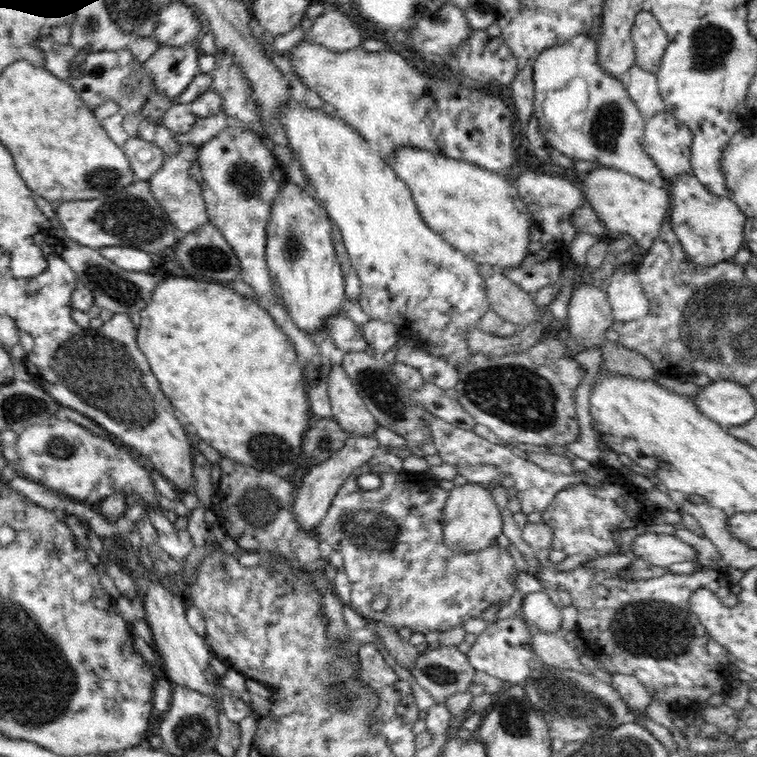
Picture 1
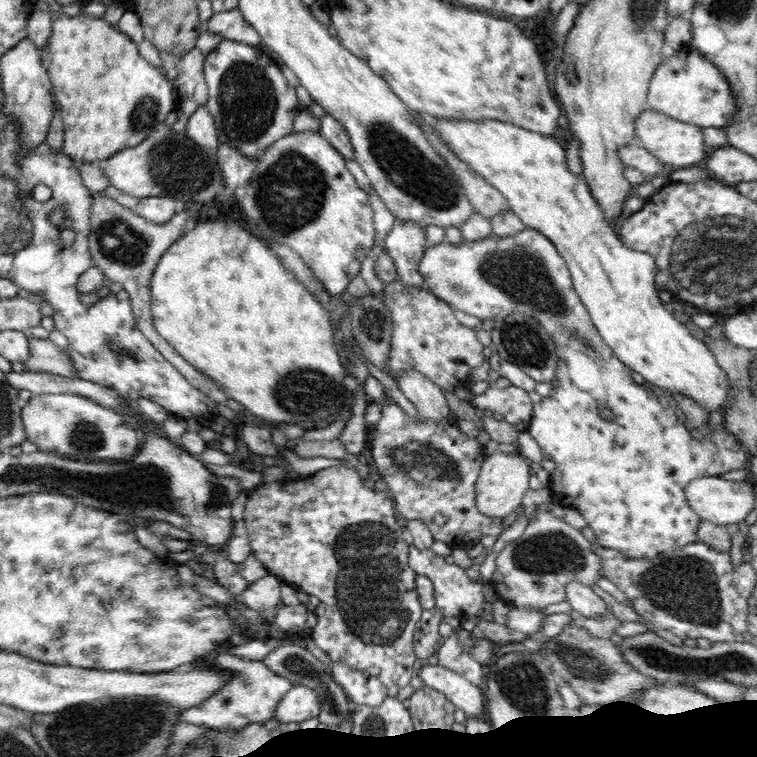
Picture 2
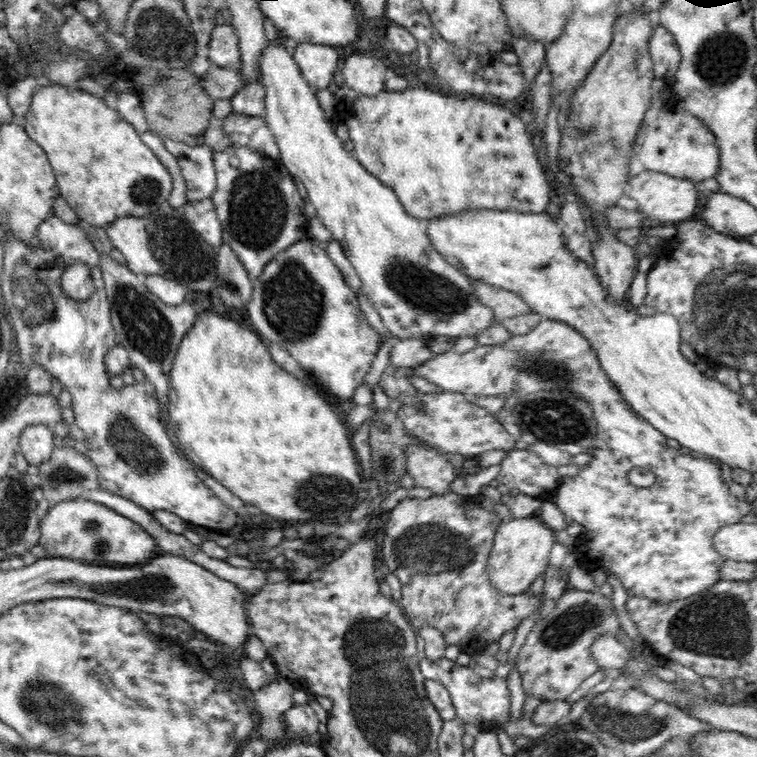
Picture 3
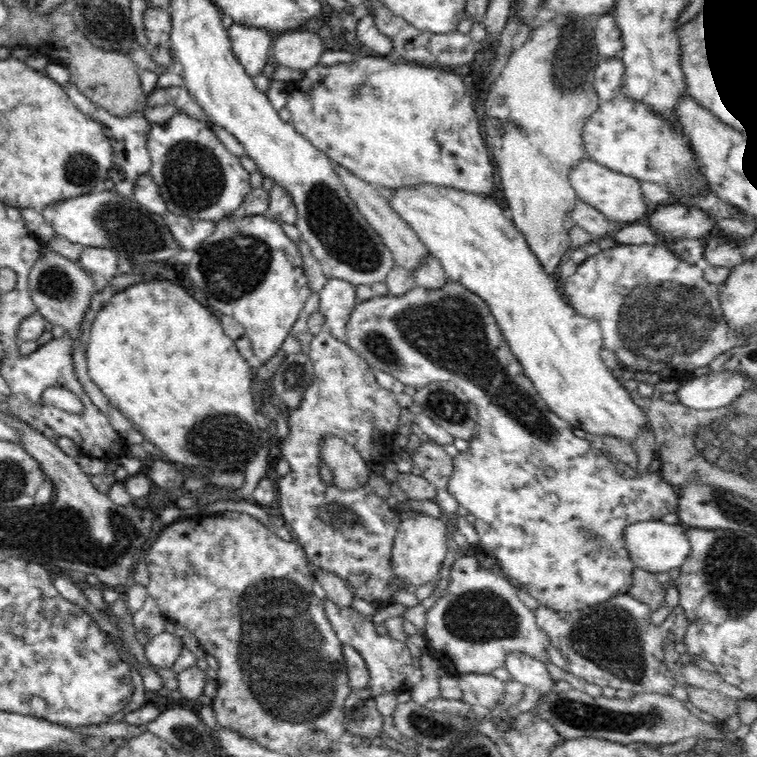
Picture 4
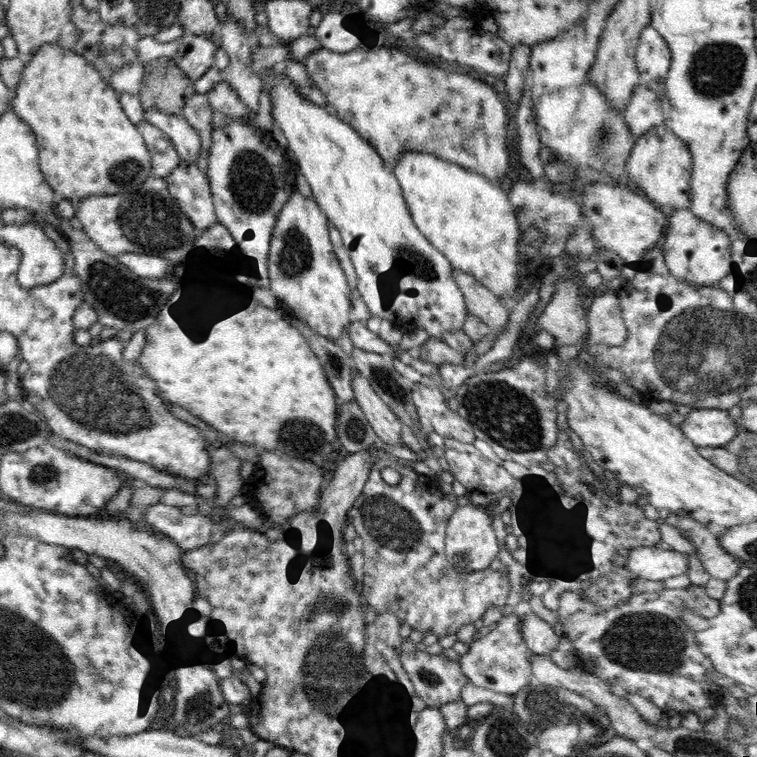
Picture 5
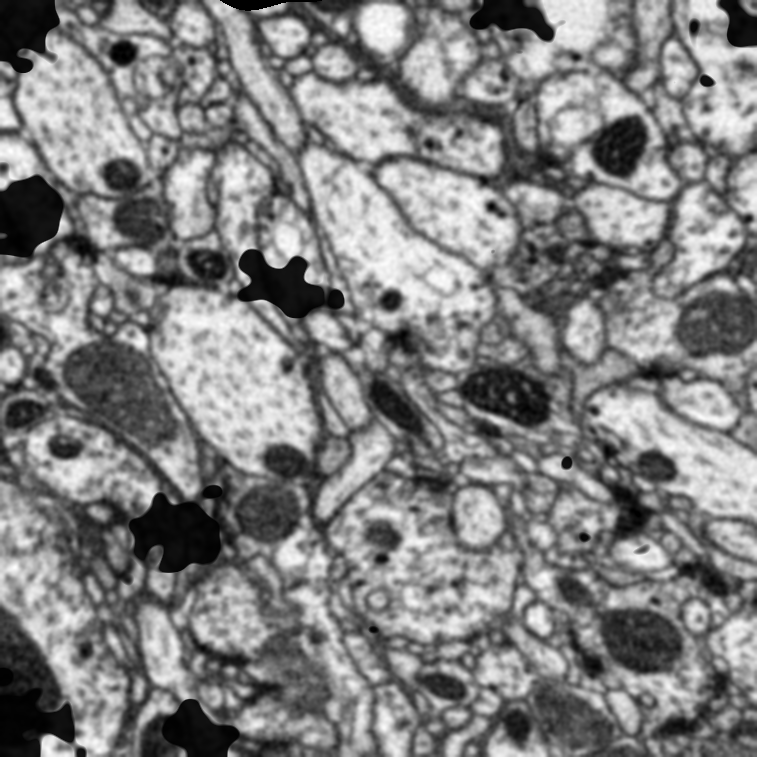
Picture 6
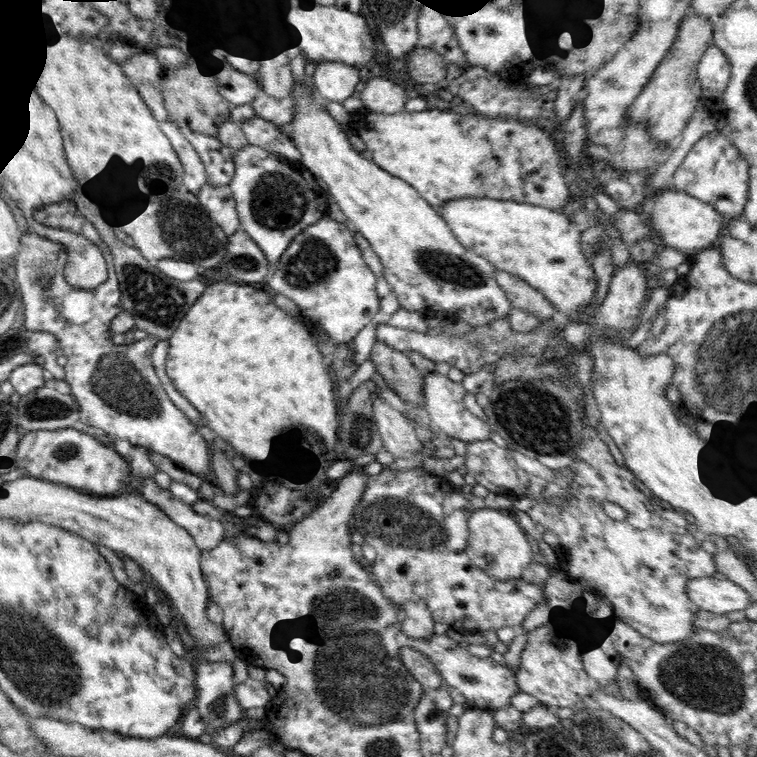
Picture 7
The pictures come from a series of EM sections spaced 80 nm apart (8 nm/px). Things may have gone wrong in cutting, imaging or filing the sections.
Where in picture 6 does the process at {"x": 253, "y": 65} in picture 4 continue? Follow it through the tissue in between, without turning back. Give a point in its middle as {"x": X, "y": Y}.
{"x": 289, "y": 37}

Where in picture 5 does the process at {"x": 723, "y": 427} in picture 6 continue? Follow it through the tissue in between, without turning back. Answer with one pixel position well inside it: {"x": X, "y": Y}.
{"x": 706, "y": 428}

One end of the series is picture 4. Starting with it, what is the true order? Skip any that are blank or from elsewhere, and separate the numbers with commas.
4, 2, 3, 7, 5, 1, 6

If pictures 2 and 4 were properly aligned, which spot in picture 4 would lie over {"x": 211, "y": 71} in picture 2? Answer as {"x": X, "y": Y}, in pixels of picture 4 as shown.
{"x": 155, "y": 144}

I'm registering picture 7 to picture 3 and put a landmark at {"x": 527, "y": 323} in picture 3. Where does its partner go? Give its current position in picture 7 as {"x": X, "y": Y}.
{"x": 527, "y": 313}

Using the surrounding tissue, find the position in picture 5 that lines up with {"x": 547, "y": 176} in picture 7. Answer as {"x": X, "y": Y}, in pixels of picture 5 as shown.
{"x": 498, "y": 142}

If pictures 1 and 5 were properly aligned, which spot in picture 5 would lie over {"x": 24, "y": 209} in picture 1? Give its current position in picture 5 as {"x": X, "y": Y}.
{"x": 41, "y": 206}

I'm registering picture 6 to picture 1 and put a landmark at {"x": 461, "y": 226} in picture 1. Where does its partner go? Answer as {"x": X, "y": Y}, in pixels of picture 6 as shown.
{"x": 456, "y": 235}

